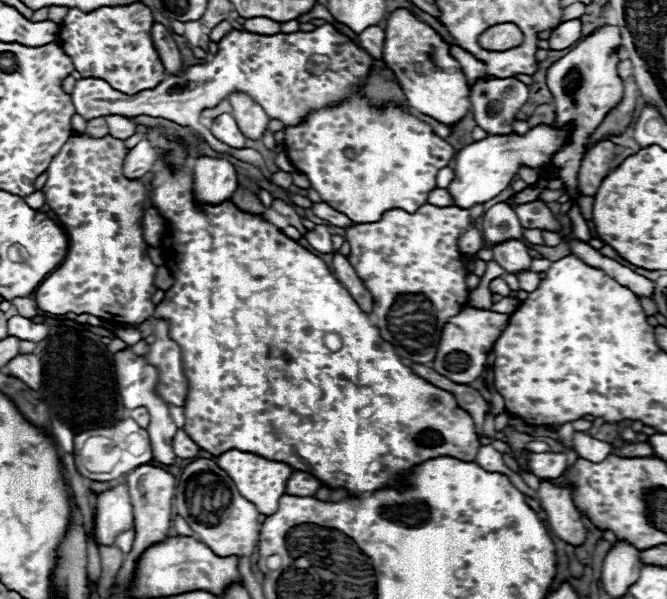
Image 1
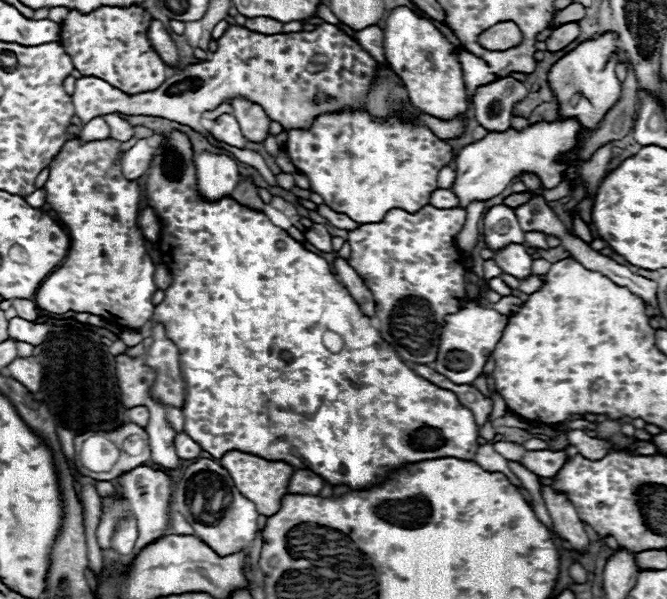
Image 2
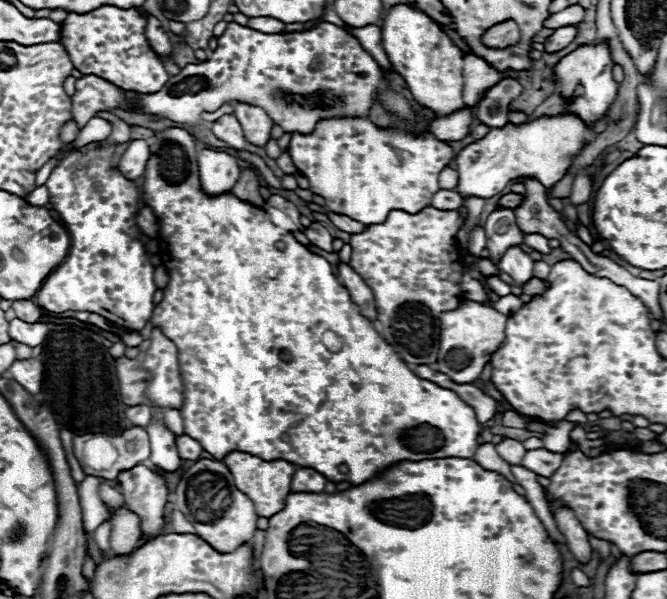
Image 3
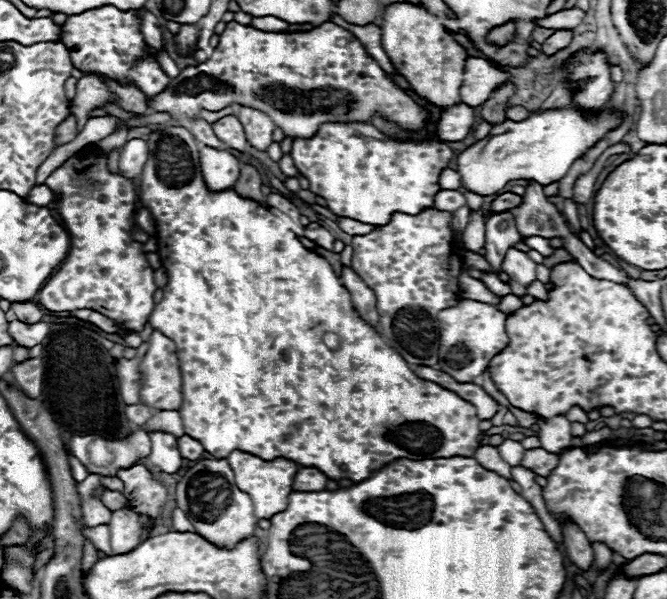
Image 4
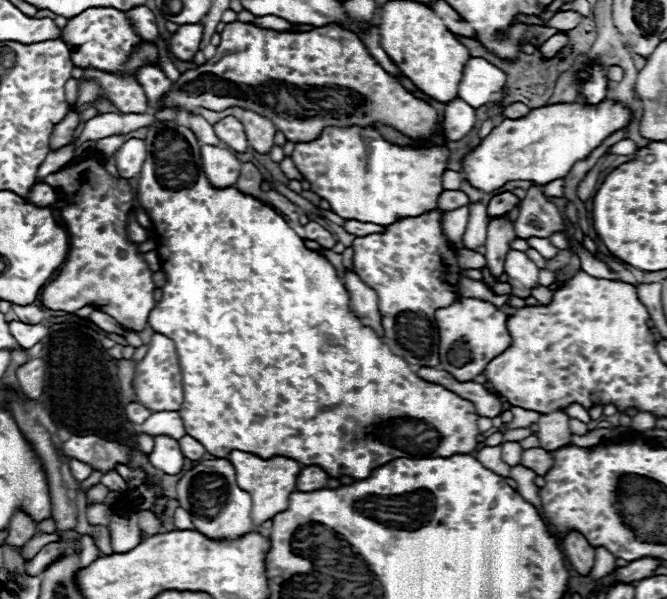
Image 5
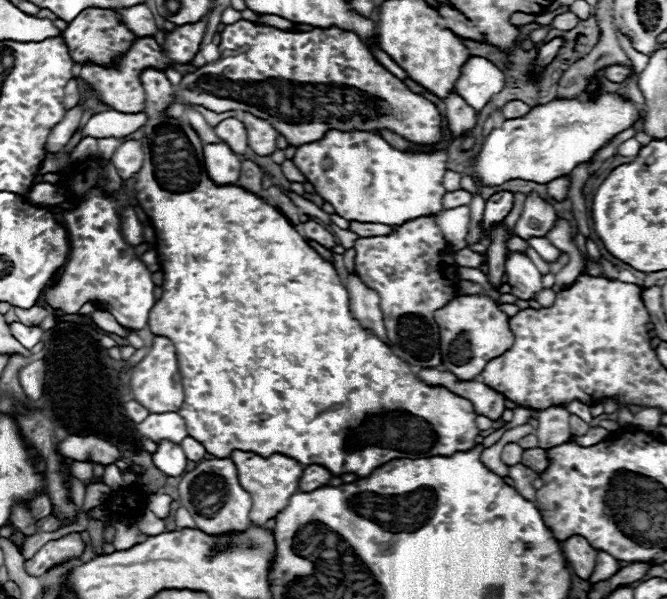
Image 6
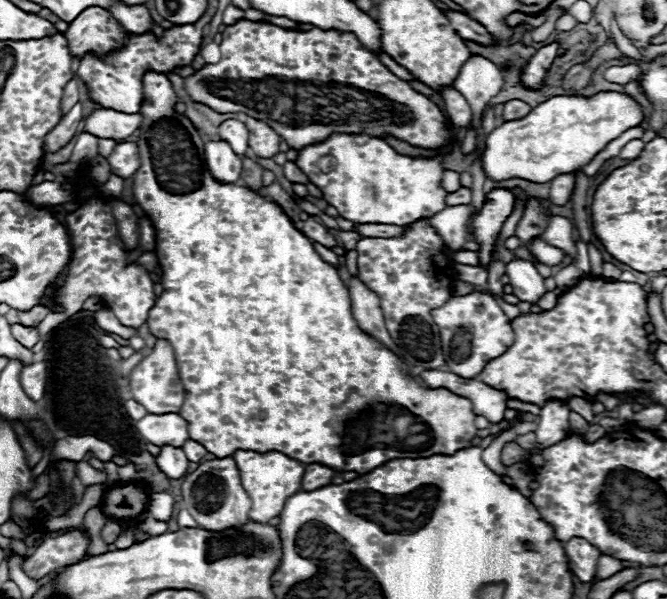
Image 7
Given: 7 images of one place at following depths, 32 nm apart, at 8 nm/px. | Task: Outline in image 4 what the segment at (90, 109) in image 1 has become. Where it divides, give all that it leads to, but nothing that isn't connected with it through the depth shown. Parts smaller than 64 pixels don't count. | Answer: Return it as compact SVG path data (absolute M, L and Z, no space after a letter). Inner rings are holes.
M228 22L226 30L220 34L220 44L214 50L212 58L184 68L176 78L170 80L166 90L156 94L154 98L146 98L148 110L152 112L168 112L174 120L188 118L196 120L200 110L222 110L230 104L242 104L262 110L272 118L272 122L284 130L286 136L310 138L316 134L322 122L346 122L346 120L370 120L378 110L388 120L396 122L408 132L418 132L430 124L430 110L410 96L406 96L400 88L392 84L386 72L376 64L376 60L364 50L360 40L352 36L348 30L324 22L322 26L310 32L262 32L252 26L244 26L238 22ZM88 74L76 84L76 96L72 100L72 114L76 116L77 130L80 132L90 118L90 112L102 108L104 104L114 104L114 92L104 84L102 78Z

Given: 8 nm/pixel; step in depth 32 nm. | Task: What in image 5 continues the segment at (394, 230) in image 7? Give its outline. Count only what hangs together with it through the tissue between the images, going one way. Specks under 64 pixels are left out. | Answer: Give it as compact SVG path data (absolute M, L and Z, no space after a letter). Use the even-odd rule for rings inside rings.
M346 220L346 222L344 222L344 230L346 230L348 234L360 236L360 234L374 234L374 232L380 232L380 230L384 230L384 226L364 224L364 222L356 222L356 220Z

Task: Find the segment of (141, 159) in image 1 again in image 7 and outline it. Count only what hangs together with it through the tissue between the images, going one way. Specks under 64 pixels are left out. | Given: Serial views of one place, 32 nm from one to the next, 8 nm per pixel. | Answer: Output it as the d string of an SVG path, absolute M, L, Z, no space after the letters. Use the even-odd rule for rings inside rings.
M122 142L114 148L114 152L108 158L112 170L120 176L120 178L130 178L142 164L140 160L140 152L138 152L138 144L136 142Z

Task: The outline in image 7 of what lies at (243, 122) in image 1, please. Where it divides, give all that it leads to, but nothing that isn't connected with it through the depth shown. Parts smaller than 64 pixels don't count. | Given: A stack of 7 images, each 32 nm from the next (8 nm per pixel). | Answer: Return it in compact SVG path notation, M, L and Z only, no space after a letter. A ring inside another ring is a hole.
M244 116L244 124L248 128L248 138L250 138L250 148L262 156L262 158L272 158L280 148L278 148L278 142L280 142L280 136L266 124L266 122L260 122L252 116Z

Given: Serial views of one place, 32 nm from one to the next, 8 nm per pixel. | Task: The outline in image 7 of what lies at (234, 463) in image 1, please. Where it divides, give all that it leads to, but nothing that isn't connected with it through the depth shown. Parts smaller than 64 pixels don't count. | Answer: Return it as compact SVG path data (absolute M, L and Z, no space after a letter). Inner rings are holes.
M236 450L232 454L232 458L238 466L242 488L248 492L248 496L252 500L250 520L254 520L254 522L266 524L270 518L278 516L284 510L286 500L300 490L300 482L304 476L304 464L298 460L292 460L280 452L258 454L252 450Z

